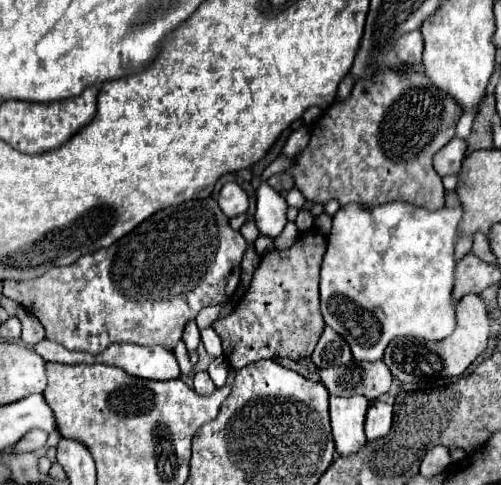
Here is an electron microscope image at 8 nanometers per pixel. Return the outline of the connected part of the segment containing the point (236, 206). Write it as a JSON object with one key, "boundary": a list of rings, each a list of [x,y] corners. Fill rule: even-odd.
{"boundary":[[[228,181],[218,195],[218,205],[226,217],[236,217],[248,211],[248,195],[236,181]]]}

